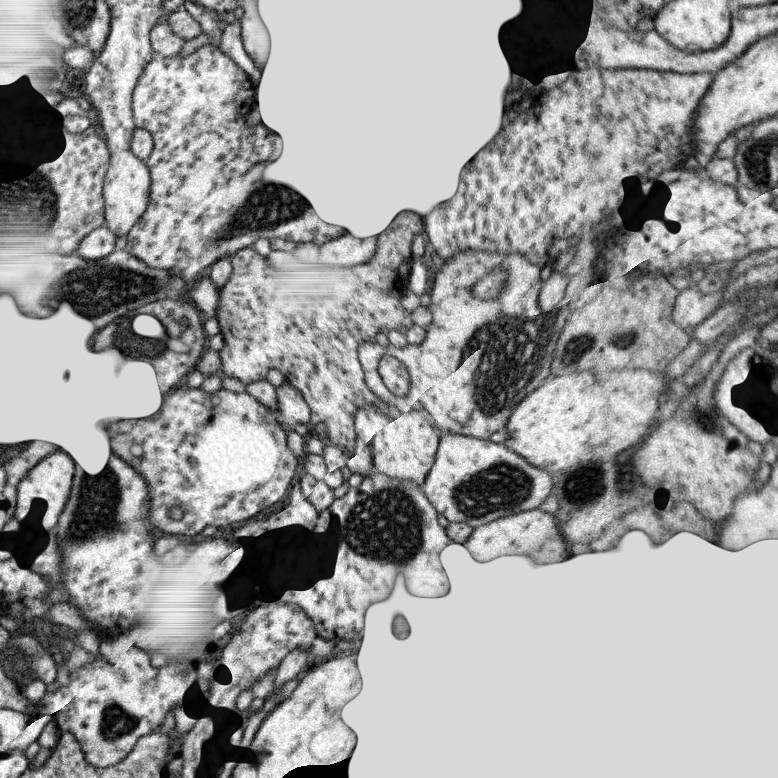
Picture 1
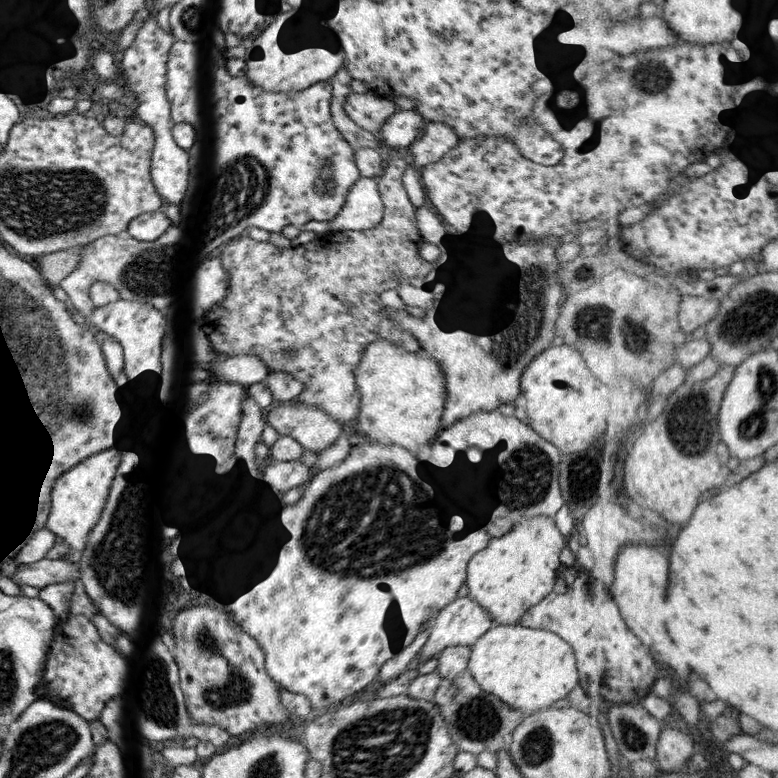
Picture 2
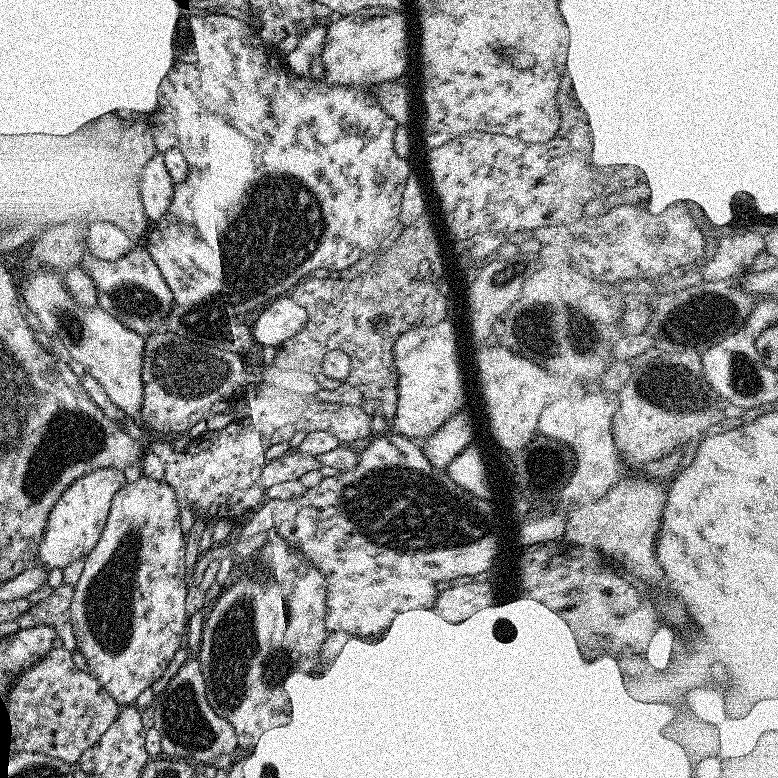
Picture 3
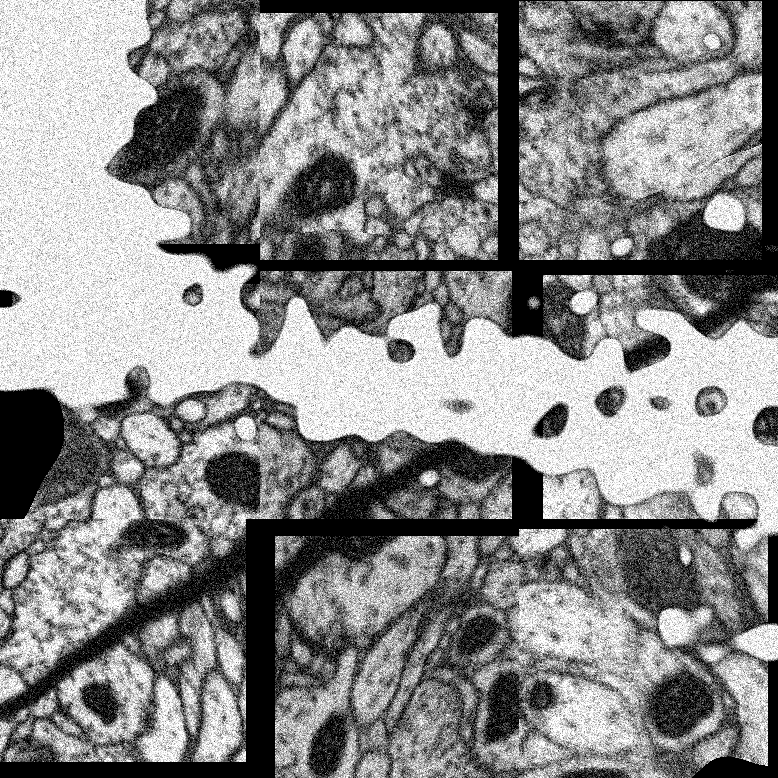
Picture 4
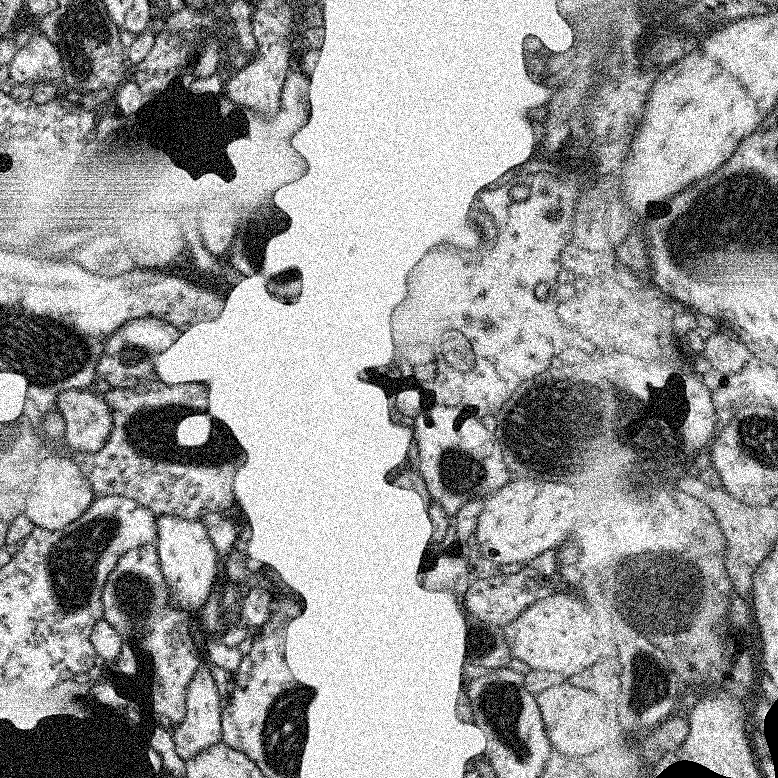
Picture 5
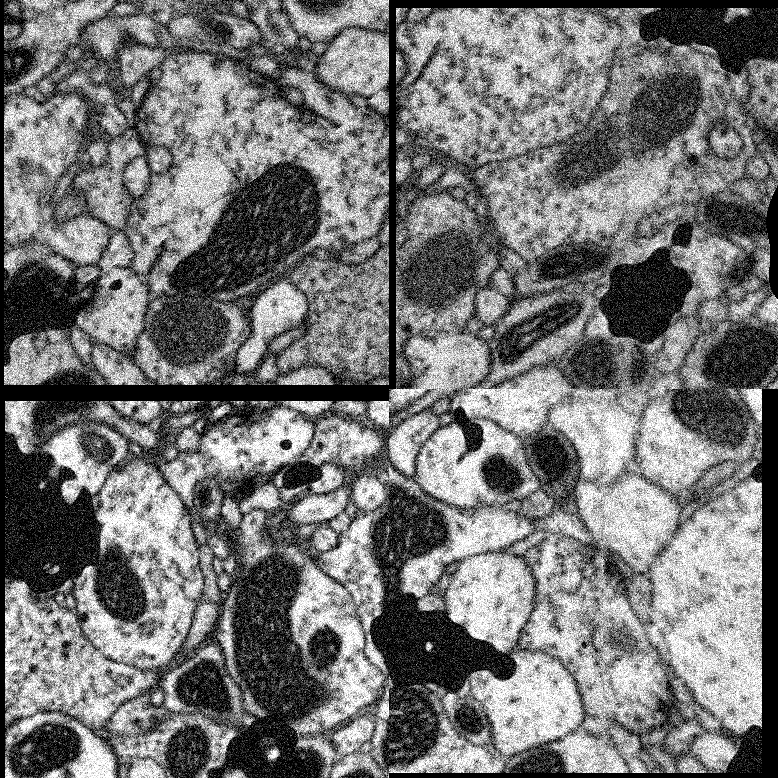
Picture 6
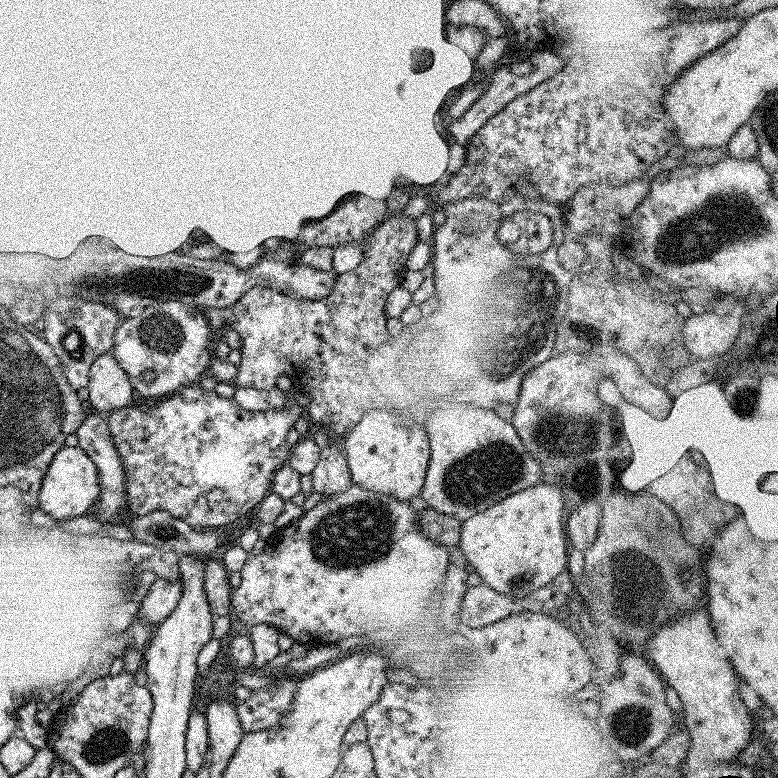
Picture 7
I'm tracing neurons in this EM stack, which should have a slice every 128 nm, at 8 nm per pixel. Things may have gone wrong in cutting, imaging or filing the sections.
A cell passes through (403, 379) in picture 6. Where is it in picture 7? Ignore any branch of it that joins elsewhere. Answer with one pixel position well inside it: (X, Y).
(322, 344)

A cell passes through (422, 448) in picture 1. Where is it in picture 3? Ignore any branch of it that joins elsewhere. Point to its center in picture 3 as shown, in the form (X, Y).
(433, 367)

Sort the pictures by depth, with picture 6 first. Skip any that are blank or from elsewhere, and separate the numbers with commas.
6, 3, 2, 1, 7, 4, 5

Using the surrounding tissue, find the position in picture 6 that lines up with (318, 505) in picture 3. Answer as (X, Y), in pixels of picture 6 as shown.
(338, 550)

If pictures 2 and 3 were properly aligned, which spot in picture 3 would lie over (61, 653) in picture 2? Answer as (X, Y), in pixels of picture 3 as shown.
(41, 696)

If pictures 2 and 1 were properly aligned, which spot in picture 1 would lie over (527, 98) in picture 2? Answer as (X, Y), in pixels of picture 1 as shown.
(535, 93)

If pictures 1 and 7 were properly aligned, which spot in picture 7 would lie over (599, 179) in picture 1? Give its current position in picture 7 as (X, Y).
(617, 160)

